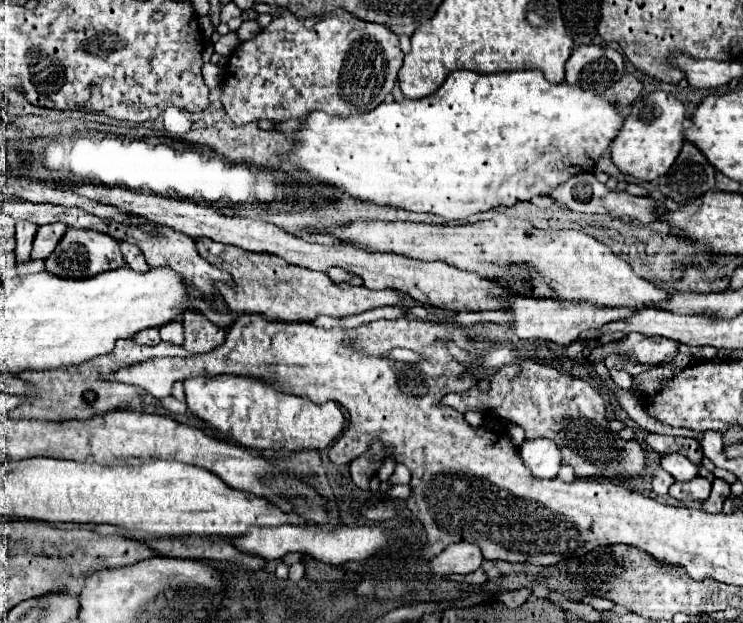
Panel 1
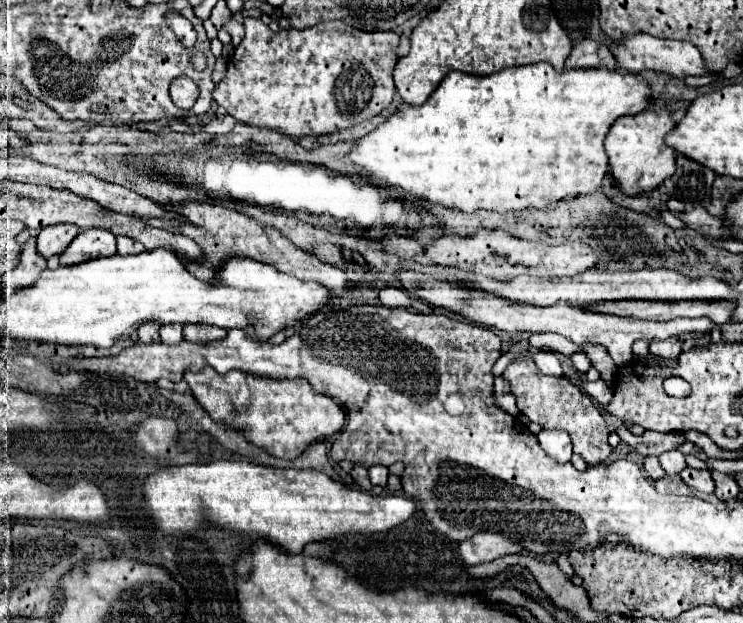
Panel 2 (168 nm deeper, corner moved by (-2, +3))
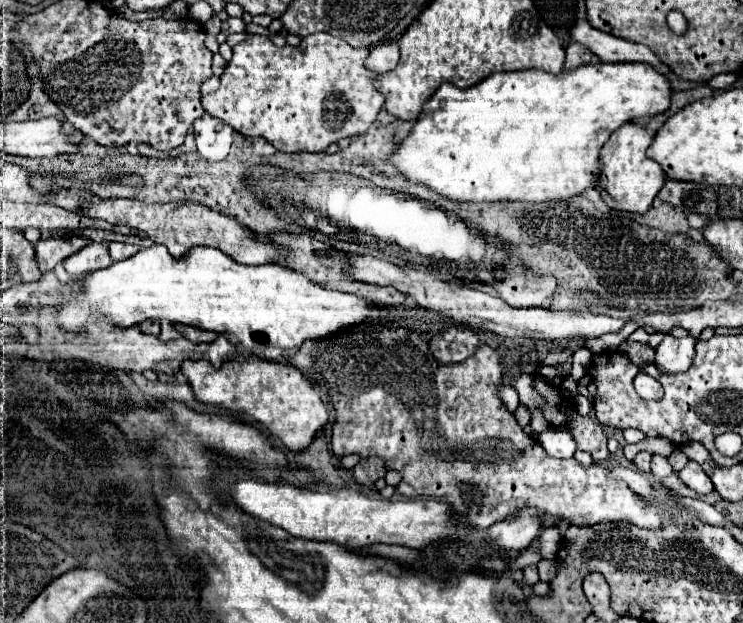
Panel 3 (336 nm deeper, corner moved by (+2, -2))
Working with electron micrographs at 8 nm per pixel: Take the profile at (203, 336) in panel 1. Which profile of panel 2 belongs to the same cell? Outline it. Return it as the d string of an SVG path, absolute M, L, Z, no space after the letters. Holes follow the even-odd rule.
M190 324L190 326L184 326L184 340L188 342L202 342L202 344L208 344L208 342L216 342L216 340L222 340L226 338L226 330L224 328L218 328L218 326L210 326L210 324Z

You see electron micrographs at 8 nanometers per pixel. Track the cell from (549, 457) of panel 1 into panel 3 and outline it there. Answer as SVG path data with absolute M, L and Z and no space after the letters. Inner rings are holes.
M550 427L546 433L538 435L538 441L542 443L544 451L550 457L564 459L564 457L572 457L574 451L576 451L576 441L574 441L574 437L566 429Z

